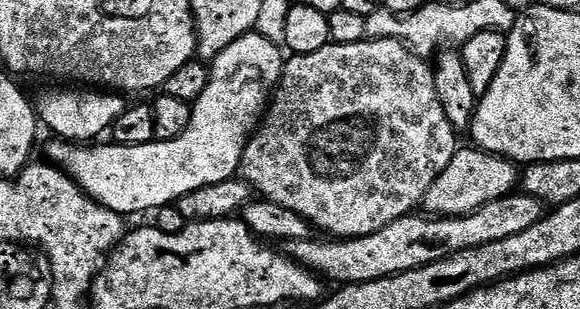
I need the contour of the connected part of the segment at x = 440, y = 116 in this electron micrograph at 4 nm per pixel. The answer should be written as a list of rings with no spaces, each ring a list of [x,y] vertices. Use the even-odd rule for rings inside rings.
[[[375,37],[366,41],[344,41],[342,43],[328,43],[312,53],[300,53],[286,58],[283,73],[279,76],[279,83],[273,90],[269,101],[269,108],[262,118],[261,124],[251,134],[243,152],[241,166],[242,180],[251,186],[260,198],[277,203],[297,215],[301,215],[316,230],[324,229],[324,234],[335,239],[350,239],[373,235],[373,231],[381,231],[389,223],[408,216],[412,211],[420,208],[423,197],[429,187],[439,177],[441,170],[448,165],[457,152],[455,133],[447,122],[445,105],[439,101],[435,75],[432,66],[426,65],[424,58],[418,52],[412,51],[404,42],[396,37]]]

